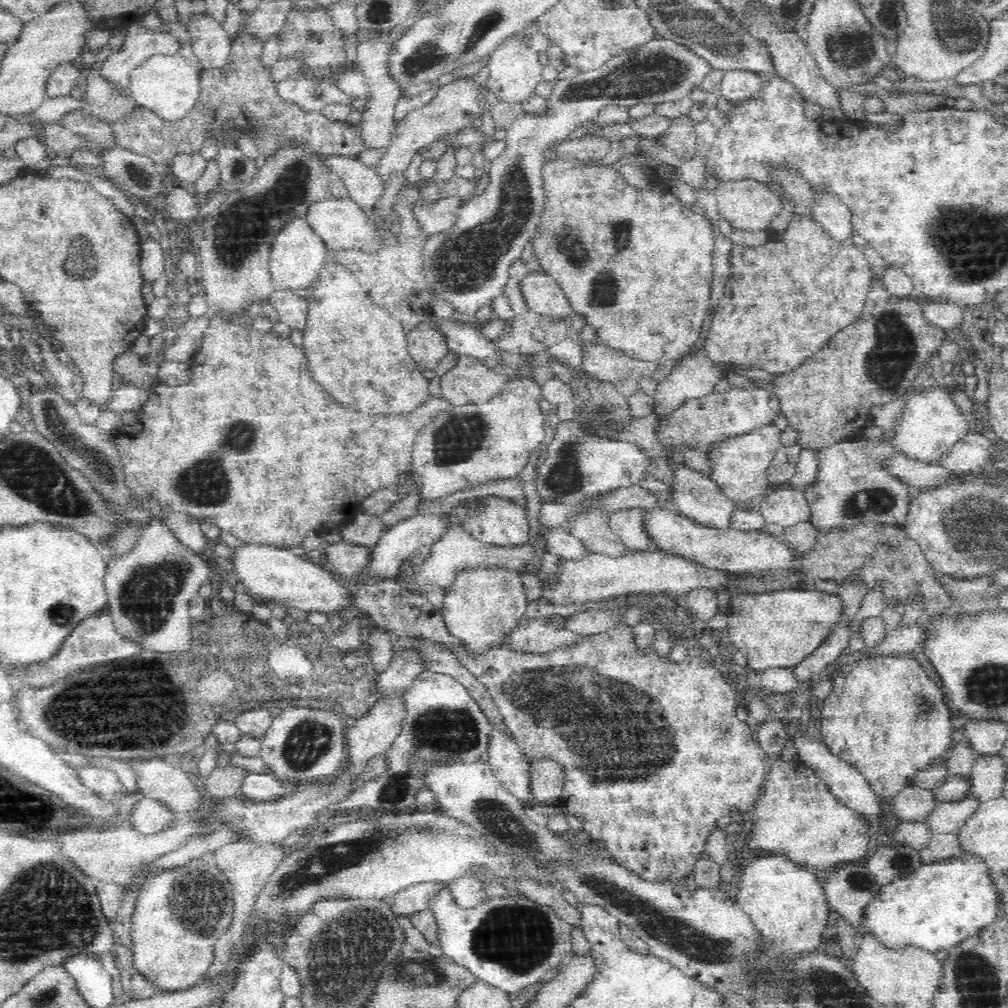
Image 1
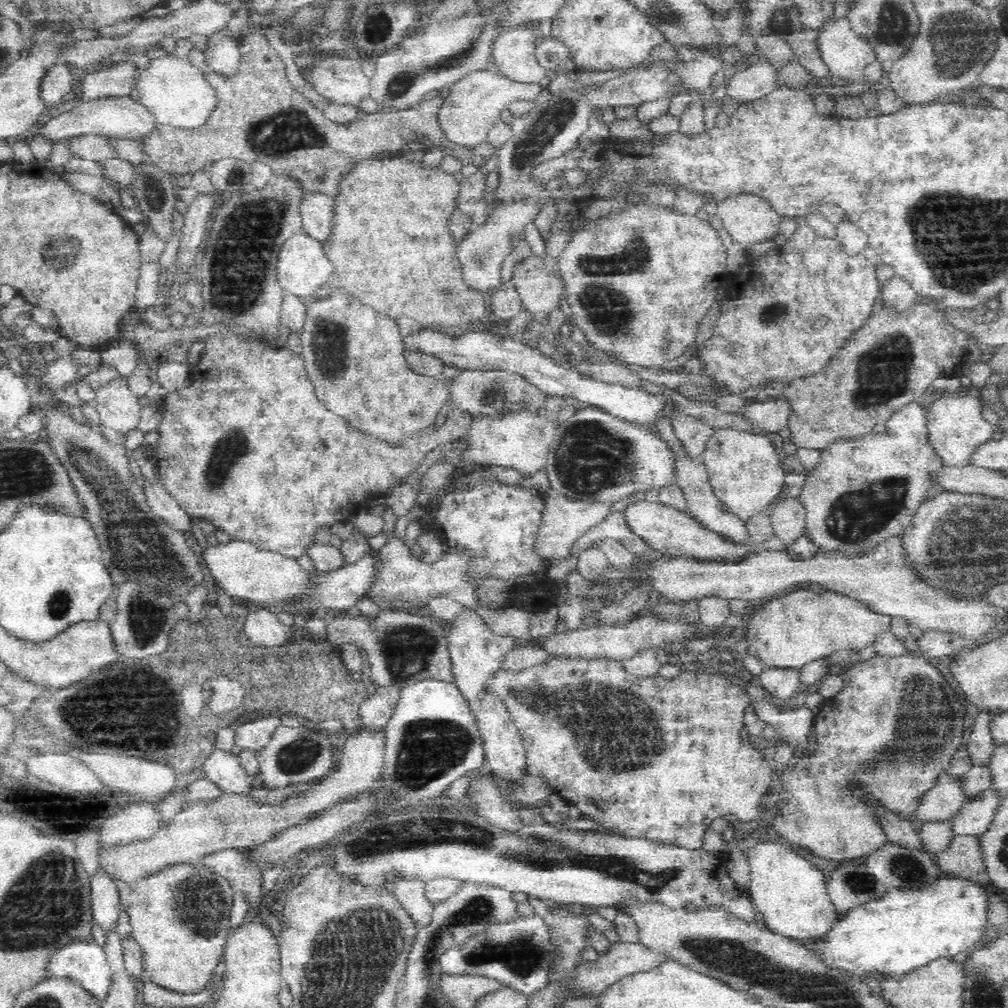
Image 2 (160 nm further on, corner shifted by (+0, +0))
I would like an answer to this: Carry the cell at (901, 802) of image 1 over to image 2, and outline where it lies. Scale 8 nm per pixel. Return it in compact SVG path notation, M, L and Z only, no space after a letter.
M939 774L935 785L928 789L916 803L915 818L925 822L942 822L968 802L970 798L961 793L960 778Z

